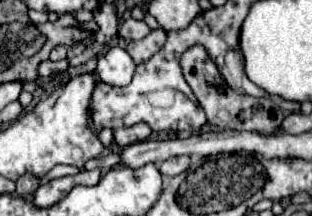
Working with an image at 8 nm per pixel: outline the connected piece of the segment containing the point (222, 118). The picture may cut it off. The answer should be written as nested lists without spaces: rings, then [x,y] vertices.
[[[192,46],[192,50],[186,50],[182,56],[182,72],[186,76],[186,82],[194,90],[194,96],[198,98],[200,106],[204,108],[208,122],[220,126],[220,128],[232,128],[232,130],[248,130],[248,132],[260,132],[260,134],[272,134],[280,128],[284,114],[276,104],[266,102],[264,98],[252,98],[236,94],[220,76],[216,70],[216,64],[206,58],[206,50],[202,46]]]

